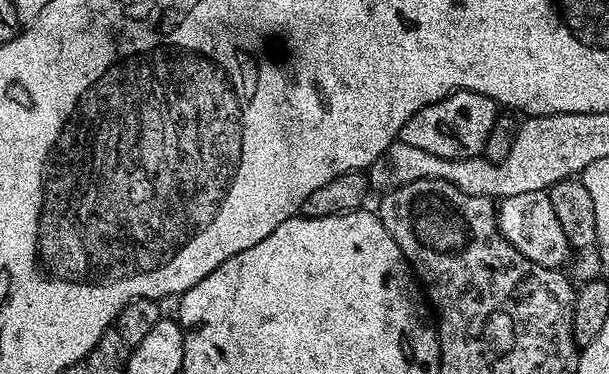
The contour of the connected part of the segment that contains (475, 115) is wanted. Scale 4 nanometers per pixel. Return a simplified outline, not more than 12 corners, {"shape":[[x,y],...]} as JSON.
{"shape":[[454,91],[418,109],[399,142],[474,159],[496,127],[495,99]]}

